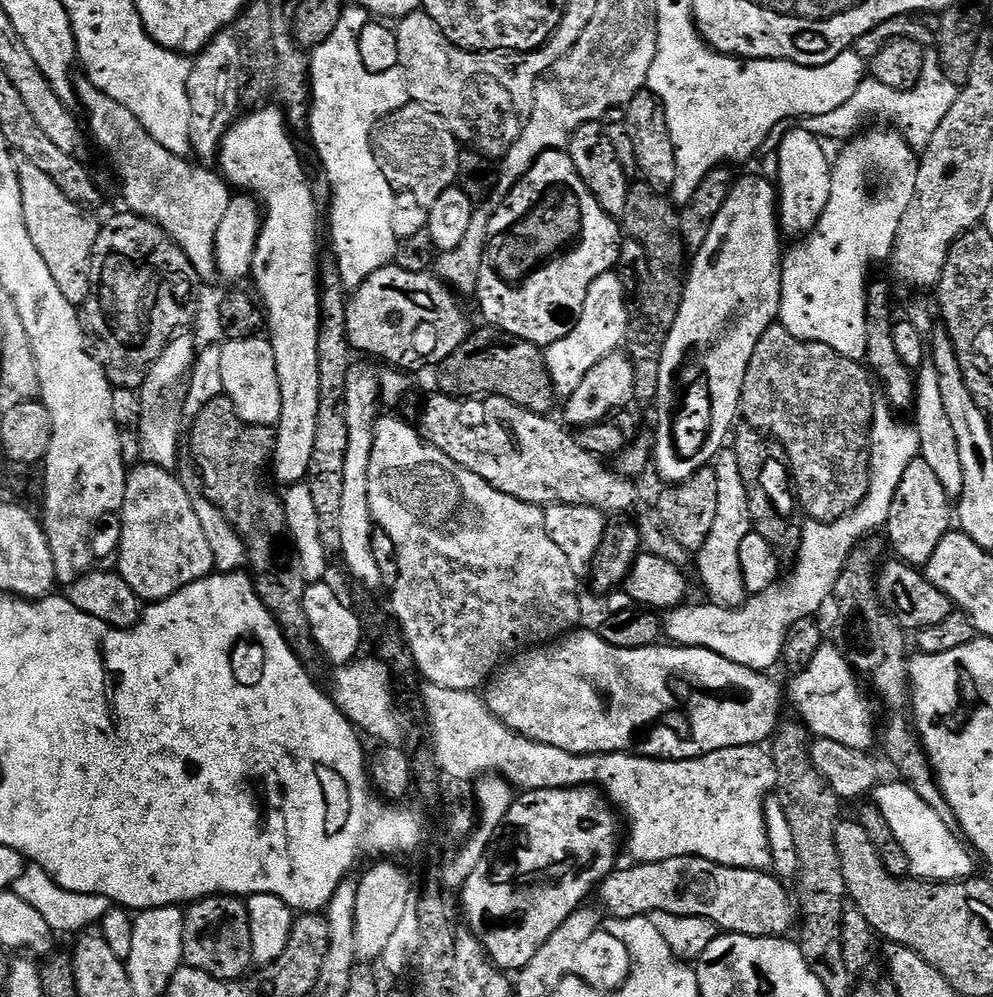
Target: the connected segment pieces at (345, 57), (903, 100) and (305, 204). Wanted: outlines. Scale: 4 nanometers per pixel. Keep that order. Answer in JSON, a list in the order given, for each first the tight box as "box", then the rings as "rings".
[{"box":[307,6,411,290],"rings":[[[355,6],[345,7],[344,13],[338,18],[338,26],[334,26],[334,34],[330,34],[330,38],[326,38],[326,42],[322,42],[316,48],[311,49],[311,113],[307,129],[312,130],[312,144],[316,147],[316,152],[320,155],[320,164],[324,167],[324,172],[328,175],[328,184],[332,187],[332,252],[334,255],[334,262],[340,270],[340,277],[344,283],[345,289],[355,290],[366,282],[370,274],[374,274],[376,270],[386,267],[388,264],[393,263],[396,259],[397,239],[394,234],[394,226],[392,219],[394,218],[394,206],[396,205],[396,198],[398,193],[390,186],[390,182],[386,182],[386,174],[382,174],[382,170],[378,166],[378,162],[372,153],[372,133],[379,125],[381,120],[389,116],[392,112],[402,109],[408,103],[411,103],[409,98],[408,86],[404,71],[400,67],[386,70],[385,73],[371,73],[364,63],[359,54],[359,35],[362,28],[370,21],[370,13],[367,8],[358,8]]]},{"box":[798,50,957,150],"rings":[[[928,50],[924,54],[922,78],[918,78],[918,82],[910,90],[890,90],[890,86],[882,86],[882,82],[866,78],[858,86],[858,90],[854,90],[854,95],[847,102],[842,102],[842,106],[838,106],[838,110],[830,110],[830,114],[801,116],[798,126],[806,130],[806,134],[814,134],[821,142],[847,142],[863,129],[860,127],[864,120],[877,116],[880,120],[893,120],[896,123],[895,131],[907,140],[910,148],[922,150],[928,145],[930,138],[934,138],[934,130],[942,126],[942,118],[950,114],[950,106],[954,106],[957,91],[957,84],[950,82],[950,78],[946,78],[946,73],[942,71],[939,54]]]},{"box":[218,106,322,486],"rings":[[[260,106],[255,110],[249,111],[249,116],[241,115],[236,120],[232,128],[225,134],[221,144],[218,157],[218,172],[221,177],[233,189],[243,190],[245,193],[251,194],[257,201],[263,204],[262,223],[260,225],[260,236],[257,238],[256,250],[253,254],[253,266],[251,270],[250,280],[256,283],[255,295],[261,296],[264,299],[262,303],[263,311],[266,313],[266,328],[270,333],[272,349],[274,350],[274,362],[276,363],[276,373],[278,374],[278,386],[280,387],[280,397],[282,398],[282,406],[280,407],[280,421],[274,426],[276,433],[276,449],[272,452],[272,462],[270,465],[271,475],[276,475],[275,483],[277,485],[291,486],[301,483],[308,475],[308,467],[310,466],[310,458],[314,454],[314,433],[318,427],[318,326],[320,325],[320,269],[322,267],[322,259],[320,260],[320,208],[316,205],[316,192],[312,189],[312,180],[308,177],[308,172],[304,169],[304,160],[300,157],[300,152],[296,149],[296,144],[292,141],[293,133],[285,120],[284,113],[279,107]]]}]

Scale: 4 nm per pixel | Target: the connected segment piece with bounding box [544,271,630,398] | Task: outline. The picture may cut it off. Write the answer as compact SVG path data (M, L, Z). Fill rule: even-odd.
M615 271L607 272L598 277L586 294L586 302L582 306L582 318L578 318L578 326L566 334L558 342L547 345L544 361L556 387L557 397L567 398L578 390L582 378L593 366L598 366L606 354L617 351L625 343L630 327L630 312L628 316L628 300L624 281Z

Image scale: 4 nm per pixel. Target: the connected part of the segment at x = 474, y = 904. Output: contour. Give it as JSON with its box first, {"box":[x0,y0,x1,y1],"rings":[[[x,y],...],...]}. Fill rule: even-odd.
{"box":[458,786,620,974],"rings":[[[591,786],[586,788],[534,790],[533,792],[521,791],[515,797],[513,804],[510,806],[509,813],[503,818],[500,829],[498,829],[496,837],[494,837],[492,844],[486,850],[482,862],[475,868],[474,874],[466,879],[463,891],[458,896],[458,904],[462,909],[463,923],[464,920],[468,923],[465,924],[467,931],[479,938],[480,945],[488,951],[488,956],[497,968],[508,974],[519,973],[520,969],[525,968],[530,962],[530,958],[534,958],[534,954],[538,954],[541,946],[548,941],[550,934],[554,934],[554,930],[558,930],[558,926],[562,926],[562,922],[566,922],[566,918],[570,918],[570,914],[574,914],[577,908],[581,907],[587,901],[584,899],[591,892],[593,895],[599,889],[602,881],[617,867],[616,831],[619,830],[620,824],[616,821],[615,815],[617,816],[617,813],[614,811],[613,805],[610,803],[608,797],[599,788],[593,788]]]}

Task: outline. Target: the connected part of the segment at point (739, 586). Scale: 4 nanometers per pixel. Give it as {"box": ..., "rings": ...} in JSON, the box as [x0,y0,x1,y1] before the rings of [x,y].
{"box":[695,450,753,608],"rings":[[[725,450],[714,461],[718,478],[718,515],[714,517],[714,526],[710,526],[710,538],[700,547],[695,557],[696,568],[700,571],[700,580],[708,591],[707,599],[723,608],[739,608],[746,599],[746,589],[742,578],[742,538],[753,531],[750,510],[746,498],[746,486],[738,470],[738,458],[735,451]]]}

